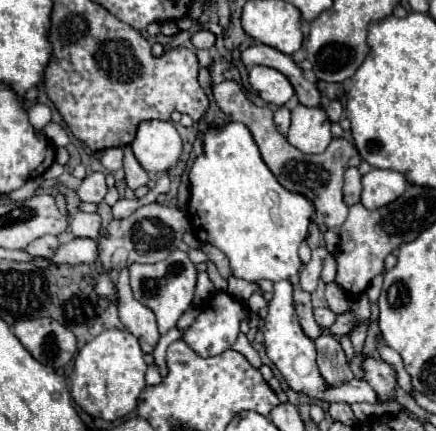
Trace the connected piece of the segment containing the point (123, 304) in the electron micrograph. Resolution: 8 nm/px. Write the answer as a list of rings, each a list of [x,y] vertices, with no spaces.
[[[127,268],[119,272],[119,280],[117,280],[117,308],[119,308],[119,318],[123,322],[123,326],[137,336],[143,352],[153,352],[157,340],[159,340],[159,332],[157,332],[157,320],[155,314],[141,304],[131,290],[129,284],[129,274]]]

